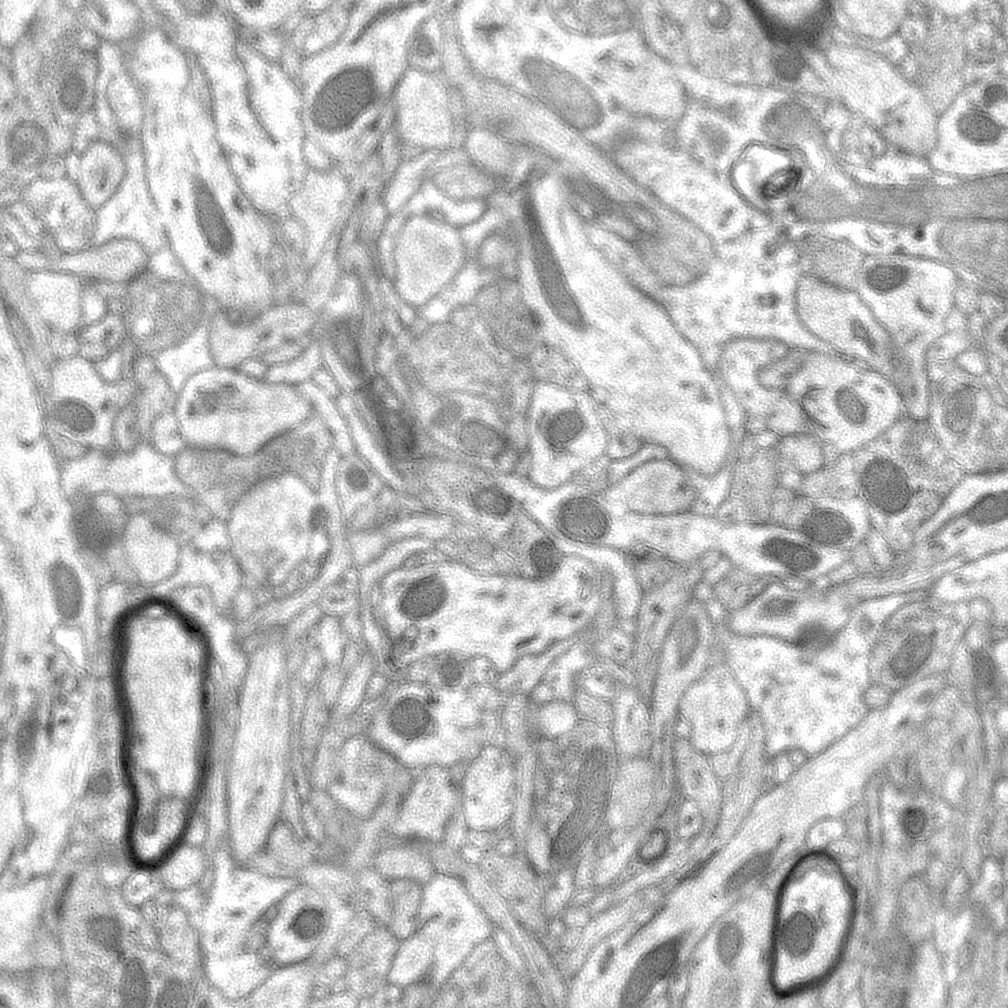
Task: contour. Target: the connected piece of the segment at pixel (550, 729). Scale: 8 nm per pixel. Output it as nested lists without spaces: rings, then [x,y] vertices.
[[[553,701],[539,706],[537,730],[541,738],[556,738],[568,733],[580,719],[572,703]]]

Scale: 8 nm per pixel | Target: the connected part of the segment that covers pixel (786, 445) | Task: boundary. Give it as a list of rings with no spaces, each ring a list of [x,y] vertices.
[[[792,434],[780,438],[779,457],[790,461],[802,475],[824,466],[822,443],[814,434]]]

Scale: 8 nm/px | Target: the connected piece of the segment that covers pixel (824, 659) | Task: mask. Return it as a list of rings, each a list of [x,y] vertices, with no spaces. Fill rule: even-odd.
[[[702,579],[697,583],[694,588],[693,598],[704,604],[706,610],[710,616],[712,623],[716,627],[716,641],[718,640],[720,655],[722,653],[722,662],[732,671],[736,680],[744,690],[746,697],[748,698],[750,711],[756,712],[760,715],[763,721],[764,730],[765,730],[765,744],[769,749],[771,755],[774,757],[779,753],[791,749],[798,748],[804,751],[808,757],[815,757],[816,755],[822,753],[827,748],[829,748],[832,744],[841,739],[848,731],[858,725],[863,718],[868,714],[871,710],[863,700],[863,694],[867,690],[867,688],[872,684],[869,676],[869,660],[870,660],[870,652],[871,649],[877,640],[880,634],[880,627],[883,622],[888,619],[895,611],[897,611],[900,607],[907,603],[920,601],[928,597],[927,590],[917,590],[908,593],[888,595],[878,598],[866,599],[859,601],[856,603],[852,612],[849,616],[848,621],[844,625],[844,627],[833,637],[832,641],[823,649],[817,650],[809,648],[809,643],[788,643],[780,639],[776,639],[770,636],[765,635],[752,635],[752,636],[741,636],[732,632],[729,627],[730,614],[726,611],[726,609],[721,605],[717,599],[713,595],[713,587],[707,584]],[[863,619],[869,619],[871,622],[871,627],[868,631],[861,630],[861,621]]]

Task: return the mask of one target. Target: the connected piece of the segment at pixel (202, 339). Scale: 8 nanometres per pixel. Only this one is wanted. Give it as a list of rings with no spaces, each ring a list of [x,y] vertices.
[[[200,291],[202,306],[202,322],[182,343],[161,351],[153,357],[153,360],[165,378],[175,395],[183,389],[186,381],[194,374],[211,369],[214,361],[210,352],[209,333],[212,317],[221,309],[219,302],[211,295]]]

